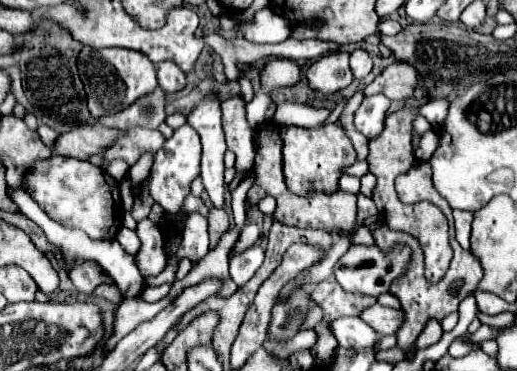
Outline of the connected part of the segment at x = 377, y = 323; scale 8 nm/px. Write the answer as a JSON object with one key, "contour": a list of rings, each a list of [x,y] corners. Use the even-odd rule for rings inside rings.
{"contour":[[[373,304],[369,308],[365,308],[361,312],[361,320],[367,322],[375,332],[379,332],[381,336],[387,334],[395,334],[397,328],[401,326],[403,320],[403,310],[393,310],[393,308],[385,308],[381,304]]]}

